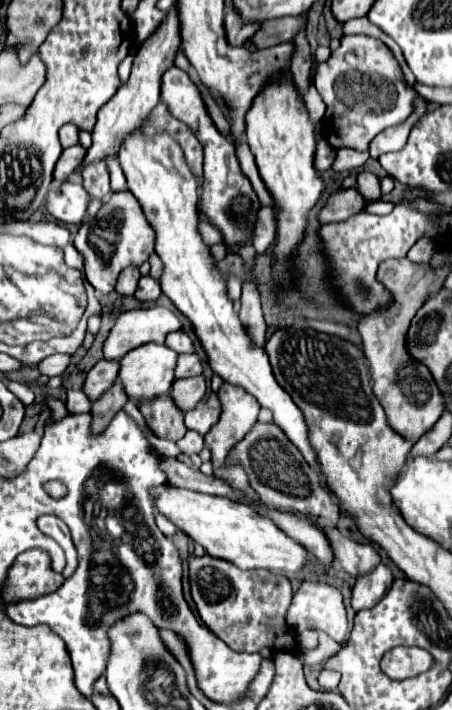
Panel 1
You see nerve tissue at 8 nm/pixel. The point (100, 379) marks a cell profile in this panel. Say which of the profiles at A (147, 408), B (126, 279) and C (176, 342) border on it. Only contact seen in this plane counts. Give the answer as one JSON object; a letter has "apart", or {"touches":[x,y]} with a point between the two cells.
{"A":"apart","B":"apart","C":"apart"}

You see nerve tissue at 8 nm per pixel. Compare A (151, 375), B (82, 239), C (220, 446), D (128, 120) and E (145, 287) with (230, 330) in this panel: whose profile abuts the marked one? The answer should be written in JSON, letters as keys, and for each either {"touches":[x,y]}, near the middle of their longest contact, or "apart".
{"A":"apart","B":{"touches":[144,216]},"C":{"touches":[245,391]},"D":{"touches":[124,139]},"E":{"touches":[161,289]}}

